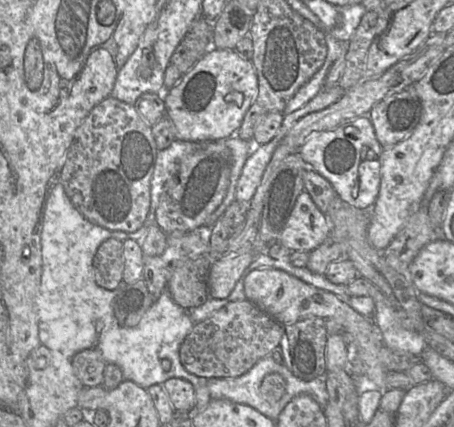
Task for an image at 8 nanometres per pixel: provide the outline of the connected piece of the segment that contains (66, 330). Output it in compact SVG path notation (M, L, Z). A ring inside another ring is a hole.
M175 140L168 148L159 150L151 178L149 214L145 224L135 232L111 231L90 222L71 203L61 182L51 189L44 205L41 233L43 270L38 294L41 344L70 359L79 351L97 350L106 363L115 364L121 369L124 379L145 389L155 384L163 385L170 378L185 379L195 390L201 386L204 377L187 371L180 360L180 347L196 324L190 311L180 307L165 290L136 327L121 326L112 307L118 290L98 286L93 268L94 255L105 240L138 240L138 235L148 228L149 223L155 222L155 211L164 184L178 171L184 160L199 149L199 143ZM162 359L171 362L168 371L162 368Z

